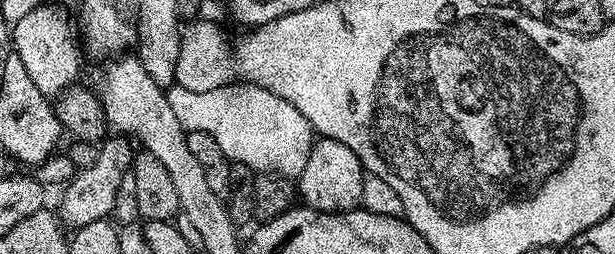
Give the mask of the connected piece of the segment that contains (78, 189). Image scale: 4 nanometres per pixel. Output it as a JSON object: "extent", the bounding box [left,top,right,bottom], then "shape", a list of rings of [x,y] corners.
{"extent":[59,135,135,230],"shape":[[[110,135],[100,145],[95,166],[80,169],[66,183],[70,184],[66,186],[65,193],[61,196],[61,212],[59,211],[59,219],[66,229],[76,230],[91,222],[99,222],[113,216],[113,207],[117,201],[119,186],[133,166],[135,148],[132,146],[134,147],[124,135]]]}

